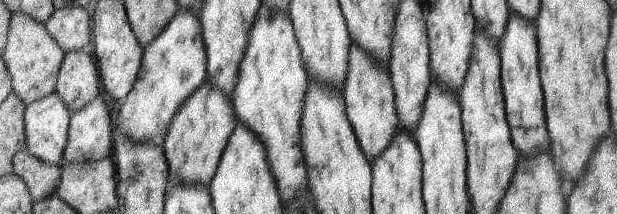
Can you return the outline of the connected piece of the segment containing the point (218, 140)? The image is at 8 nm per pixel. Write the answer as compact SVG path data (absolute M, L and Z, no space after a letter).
M207 79L201 88L181 104L179 112L173 116L163 148L171 168L171 181L179 184L205 184L210 186L217 175L221 158L225 155L229 140L236 132L238 115L235 113L232 98L227 98L221 88L215 88Z

